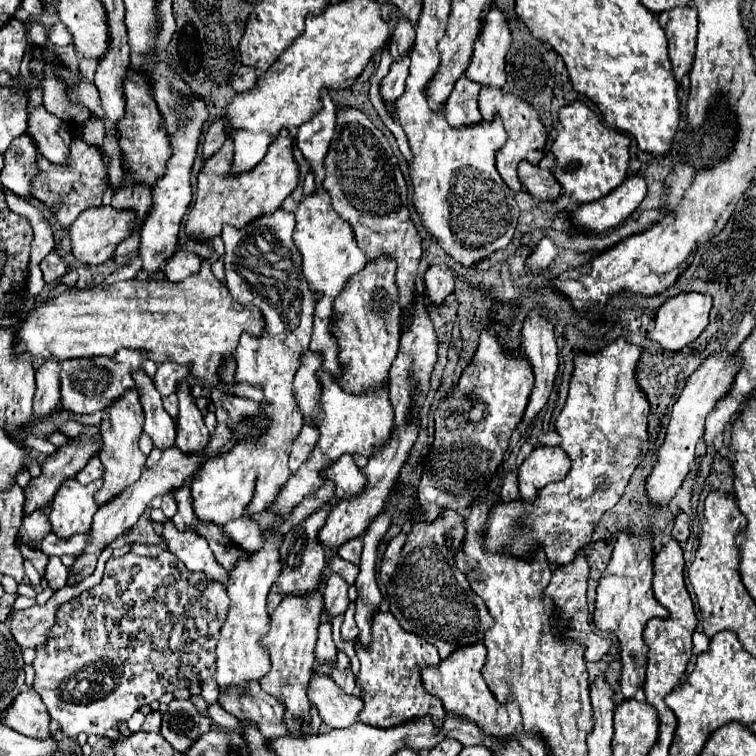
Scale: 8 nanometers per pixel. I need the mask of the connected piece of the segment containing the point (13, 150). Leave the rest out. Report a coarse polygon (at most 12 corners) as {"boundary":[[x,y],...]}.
{"boundary":[[29,133],[3,153],[1,185],[31,195],[39,149]]}

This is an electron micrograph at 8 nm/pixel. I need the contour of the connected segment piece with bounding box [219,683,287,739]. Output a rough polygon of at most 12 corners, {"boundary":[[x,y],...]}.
{"boundary":[[255,683],[247,695],[221,691],[219,705],[267,739],[287,735],[285,707]]}

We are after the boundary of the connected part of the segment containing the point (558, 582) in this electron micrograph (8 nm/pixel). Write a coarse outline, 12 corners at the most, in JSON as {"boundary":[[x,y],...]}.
{"boundary":[[577,555],[553,569],[547,595],[567,615],[583,643],[591,631],[587,609],[589,561]]}

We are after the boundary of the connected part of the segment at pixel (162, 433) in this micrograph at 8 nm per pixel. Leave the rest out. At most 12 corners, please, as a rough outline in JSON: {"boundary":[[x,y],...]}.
{"boundary":[[145,371],[135,373],[143,433],[161,451],[175,447],[175,421]]}

